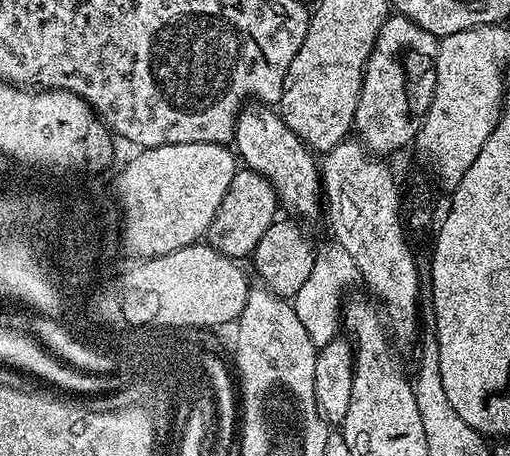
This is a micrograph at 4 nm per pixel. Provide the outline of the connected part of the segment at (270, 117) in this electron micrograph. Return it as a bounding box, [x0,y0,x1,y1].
[234,103,322,218]

